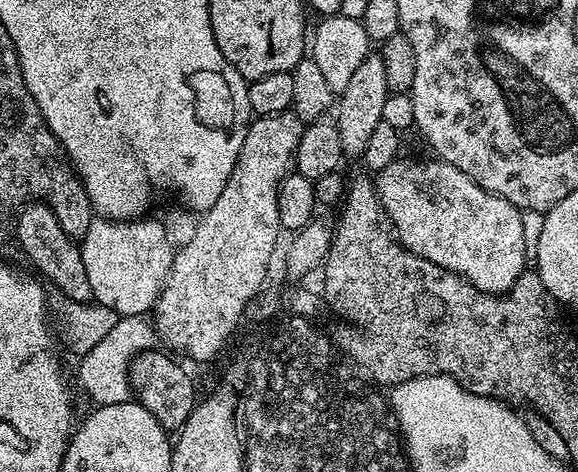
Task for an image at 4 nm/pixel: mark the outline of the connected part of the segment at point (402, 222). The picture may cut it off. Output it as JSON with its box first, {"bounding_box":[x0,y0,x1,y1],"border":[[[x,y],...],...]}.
{"bounding_box":[376,157,528,294],"border":[[[437,157],[422,158],[419,162],[405,162],[399,160],[388,164],[388,168],[377,171],[376,185],[378,188],[378,198],[382,202],[382,206],[386,209],[386,216],[390,219],[390,225],[405,250],[411,250],[416,256],[424,256],[426,260],[432,260],[432,264],[440,264],[440,268],[451,270],[453,274],[459,274],[460,277],[466,278],[473,284],[477,290],[485,294],[506,294],[516,284],[516,280],[527,269],[528,257],[525,252],[524,242],[524,224],[522,223],[523,211],[518,210],[508,200],[504,200],[500,196],[496,196],[492,192],[488,192],[484,188],[480,188],[480,184],[476,184],[476,180],[472,180],[464,172],[460,172],[460,168],[456,168],[452,164],[439,160]]]}

